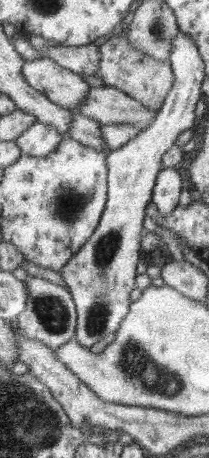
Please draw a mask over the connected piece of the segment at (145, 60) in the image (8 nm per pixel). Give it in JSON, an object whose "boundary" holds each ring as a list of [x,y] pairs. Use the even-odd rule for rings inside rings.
{"boundary":[[[128,34],[112,36],[100,47],[101,61],[99,71],[94,76],[103,81],[104,85],[122,90],[127,95],[140,101],[151,112],[158,112],[174,87],[176,77],[173,75],[171,60],[159,60],[145,55],[129,43]]]}

